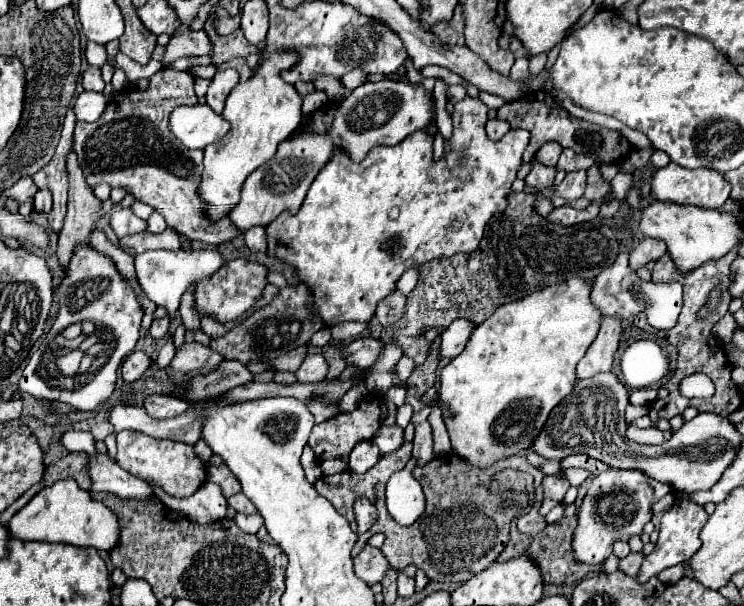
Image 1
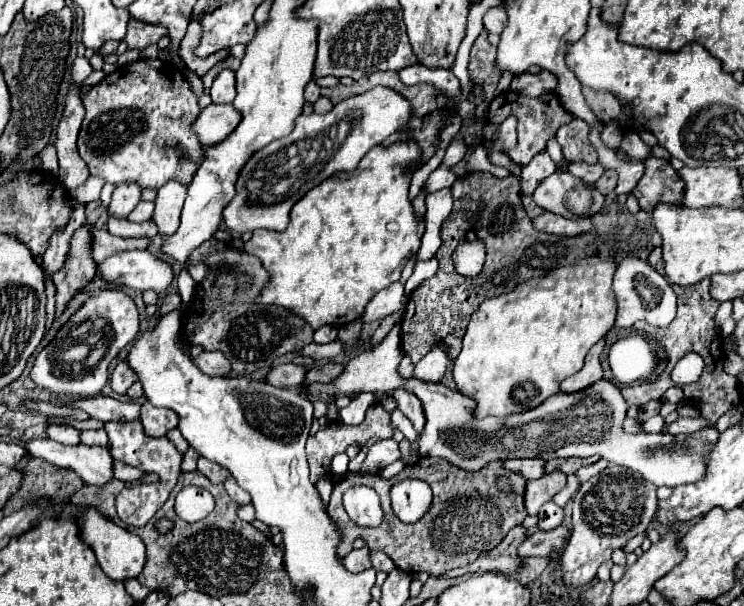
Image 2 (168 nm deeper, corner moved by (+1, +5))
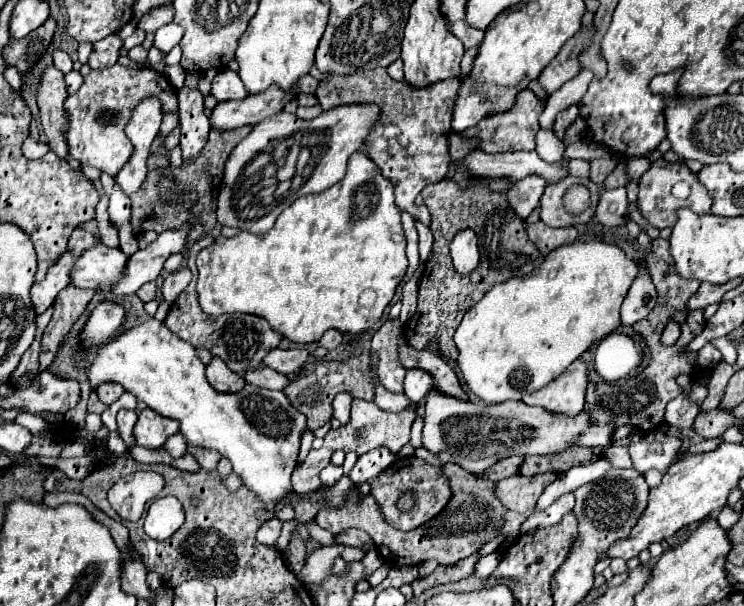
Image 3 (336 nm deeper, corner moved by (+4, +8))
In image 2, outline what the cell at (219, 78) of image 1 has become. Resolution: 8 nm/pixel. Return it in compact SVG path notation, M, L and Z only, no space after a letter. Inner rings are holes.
M224 69L220 71L220 75L214 79L212 87L210 87L210 97L214 103L232 103L236 89L234 89L234 71L232 69Z

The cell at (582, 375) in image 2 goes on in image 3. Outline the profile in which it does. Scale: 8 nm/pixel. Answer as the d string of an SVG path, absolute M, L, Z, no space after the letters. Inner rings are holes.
M579 358L559 378L543 386L539 392L525 394L521 402L529 406L541 406L557 416L575 416L577 412L583 410L585 388L587 388L587 368Z

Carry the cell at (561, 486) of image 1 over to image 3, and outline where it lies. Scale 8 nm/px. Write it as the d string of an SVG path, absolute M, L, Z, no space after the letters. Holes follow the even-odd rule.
M545 472L537 474L531 478L525 476L509 476L503 478L495 484L495 496L507 510L517 510L517 512L527 512L529 508L535 506L543 490L555 480L555 474Z

